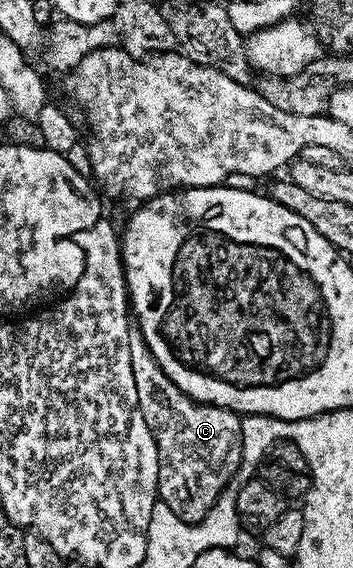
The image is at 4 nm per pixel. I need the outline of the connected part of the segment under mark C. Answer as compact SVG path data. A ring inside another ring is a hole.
M135 327L130 328L130 368L134 371L134 387L138 387L142 419L146 419L146 427L150 427L158 447L159 504L179 521L201 521L240 468L241 414L217 405L201 405L187 397L158 367Z

